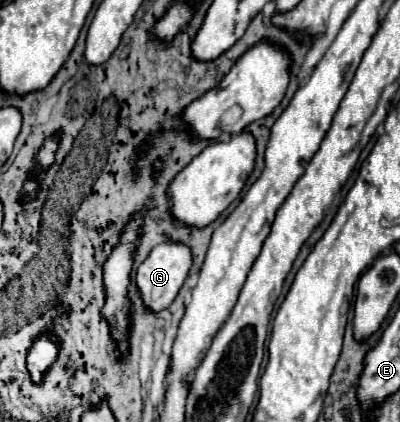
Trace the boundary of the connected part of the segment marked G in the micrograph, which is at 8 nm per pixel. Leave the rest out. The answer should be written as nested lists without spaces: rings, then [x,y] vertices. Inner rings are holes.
[[[161,243],[161,245],[153,247],[149,257],[137,267],[137,275],[135,275],[139,295],[141,295],[145,309],[149,309],[151,313],[159,313],[159,311],[167,309],[173,303],[173,299],[177,297],[189,269],[191,269],[189,247],[185,247],[181,243]]]

